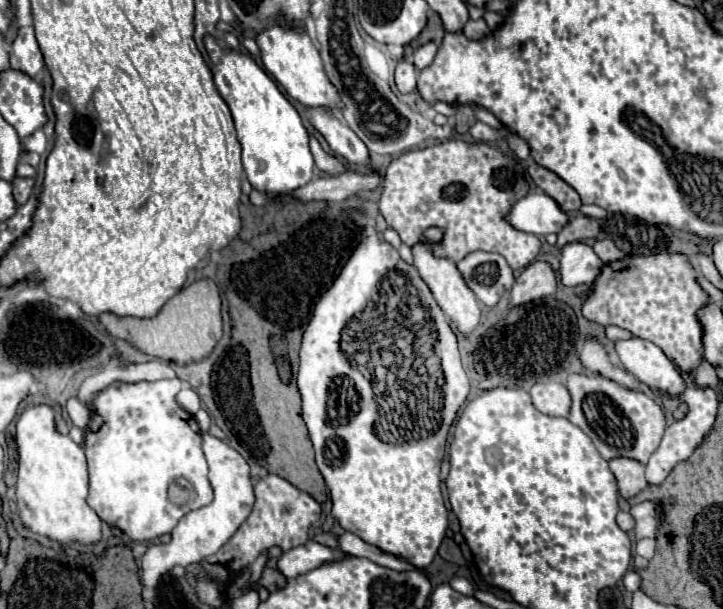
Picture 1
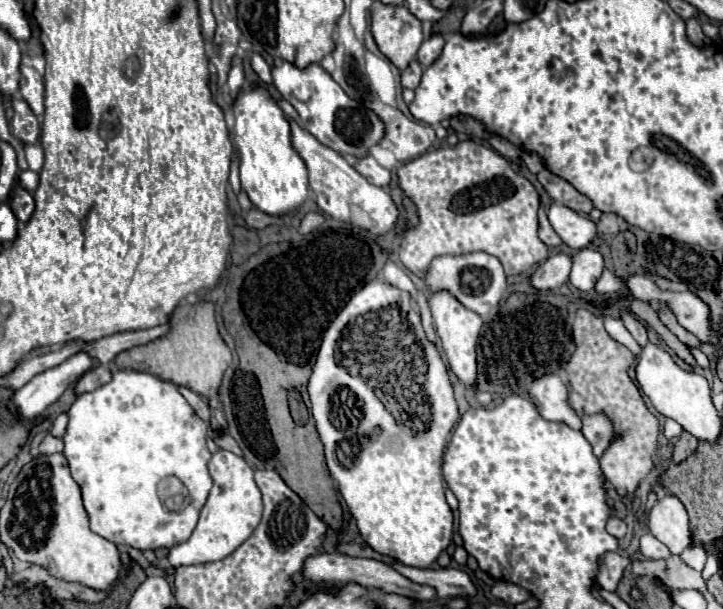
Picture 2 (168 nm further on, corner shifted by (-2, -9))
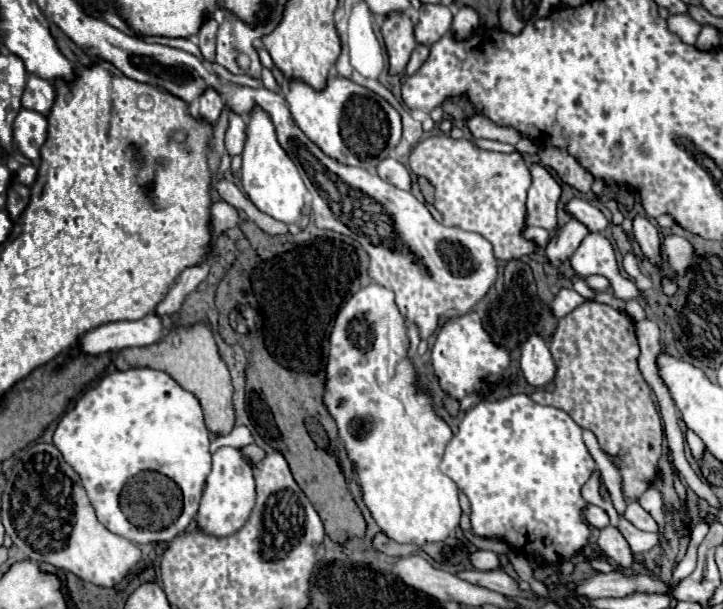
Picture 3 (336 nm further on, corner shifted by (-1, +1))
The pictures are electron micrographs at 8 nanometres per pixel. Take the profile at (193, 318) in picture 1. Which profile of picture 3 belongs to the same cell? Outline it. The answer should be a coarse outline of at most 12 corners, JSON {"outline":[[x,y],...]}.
{"outline":[[206,323],[120,351],[168,373],[210,433],[234,427],[232,383]]}

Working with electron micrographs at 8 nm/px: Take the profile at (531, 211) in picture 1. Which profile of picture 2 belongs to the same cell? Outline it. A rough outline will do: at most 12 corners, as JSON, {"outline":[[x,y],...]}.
{"outline":[[551,203],[547,219],[571,249],[587,247],[597,227],[561,203]]}

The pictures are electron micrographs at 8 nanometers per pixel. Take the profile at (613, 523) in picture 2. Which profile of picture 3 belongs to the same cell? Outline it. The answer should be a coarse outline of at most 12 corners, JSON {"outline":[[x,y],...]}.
{"outline":[[596,505],[582,509],[586,523],[594,529],[608,525],[606,511]]}

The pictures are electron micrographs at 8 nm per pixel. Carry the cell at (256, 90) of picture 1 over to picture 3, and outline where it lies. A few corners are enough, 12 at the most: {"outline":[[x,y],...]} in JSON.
{"outline":[[262,109],[250,113],[240,173],[262,213],[298,223],[306,185]]}

